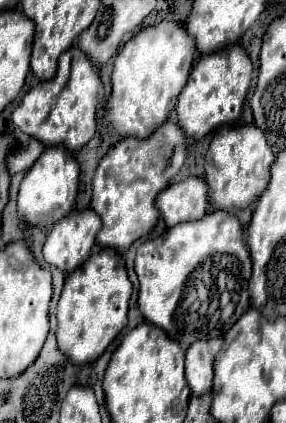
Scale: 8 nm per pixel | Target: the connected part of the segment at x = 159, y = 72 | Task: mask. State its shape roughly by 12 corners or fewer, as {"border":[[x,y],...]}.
{"border":[[142,28],[116,56],[108,122],[148,138],[176,106],[196,42]]}

